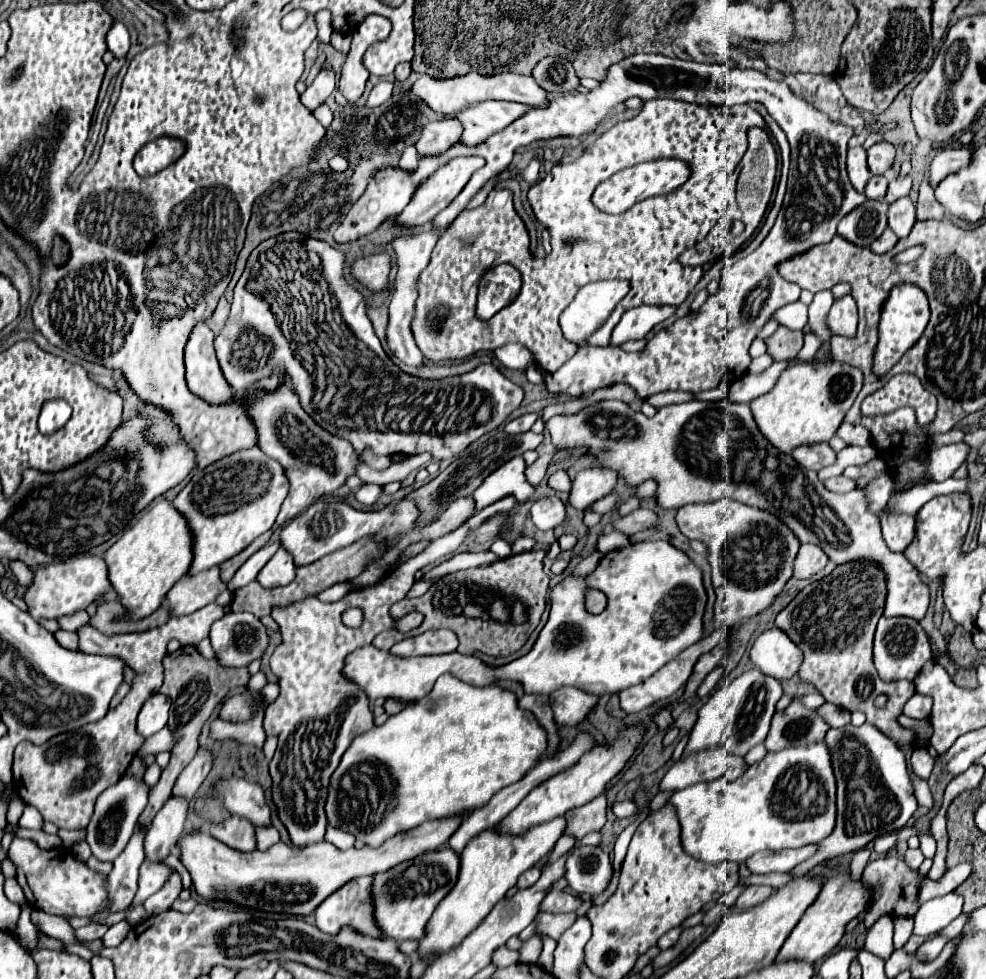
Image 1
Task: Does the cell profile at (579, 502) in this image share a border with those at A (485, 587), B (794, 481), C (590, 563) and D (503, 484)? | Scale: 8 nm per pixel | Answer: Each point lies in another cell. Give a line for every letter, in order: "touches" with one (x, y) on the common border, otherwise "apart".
A: apart
B: touches (609, 468)
C: apart
D: apart

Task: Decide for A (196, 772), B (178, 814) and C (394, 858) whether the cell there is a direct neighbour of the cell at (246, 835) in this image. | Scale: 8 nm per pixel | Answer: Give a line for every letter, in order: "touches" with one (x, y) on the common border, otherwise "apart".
A: apart
B: apart
C: touches (227, 844)

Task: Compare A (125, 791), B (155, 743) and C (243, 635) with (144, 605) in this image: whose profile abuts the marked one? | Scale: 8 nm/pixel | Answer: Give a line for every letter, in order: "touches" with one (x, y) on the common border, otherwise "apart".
A: apart
B: apart
C: apart

